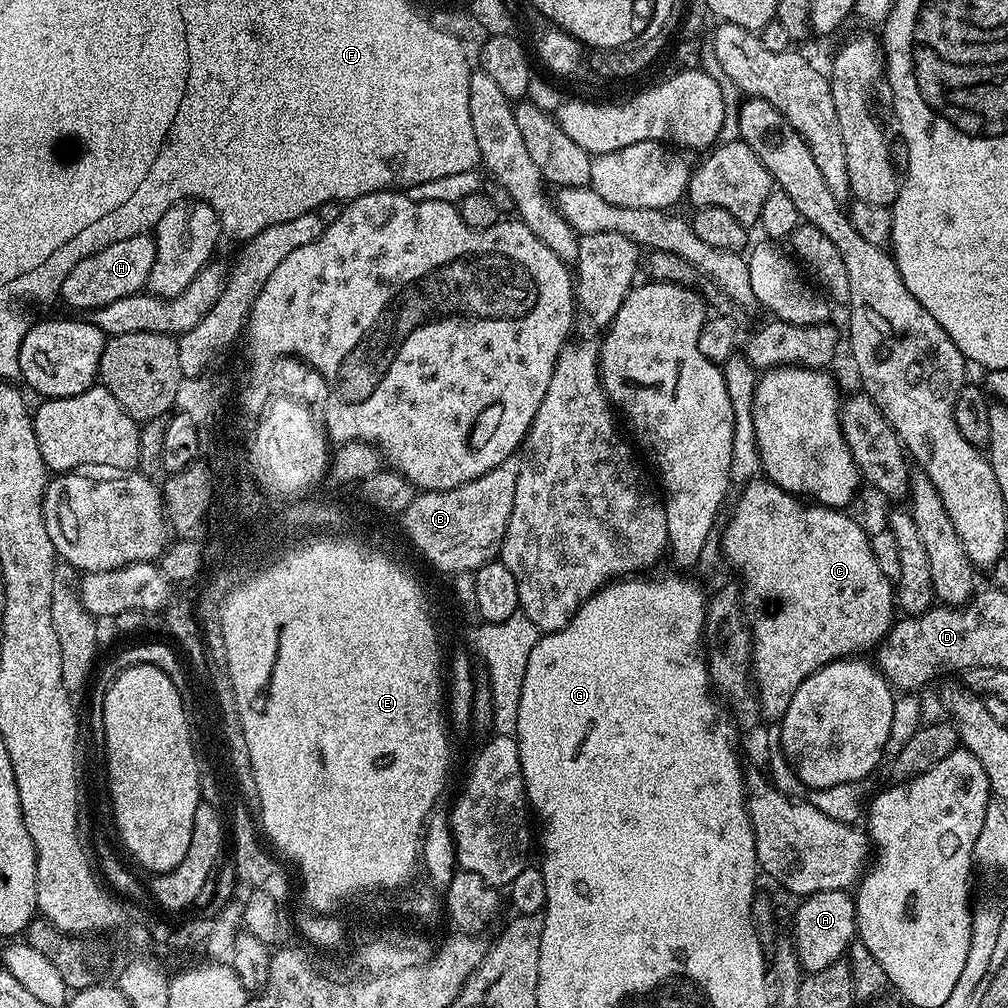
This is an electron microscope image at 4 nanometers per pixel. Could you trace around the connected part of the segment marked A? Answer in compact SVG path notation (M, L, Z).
M845 889L819 892L799 901L792 916L792 947L796 949L796 961L805 973L826 970L847 953L856 934L856 902Z

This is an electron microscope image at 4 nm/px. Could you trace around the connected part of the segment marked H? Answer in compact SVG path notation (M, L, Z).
M151 235L122 238L122 242L114 242L114 246L106 246L90 258L82 258L70 274L66 274L66 282L62 282L58 296L72 308L91 310L110 306L110 302L118 302L118 298L134 296L148 283L150 266L154 266L156 257L156 241Z

